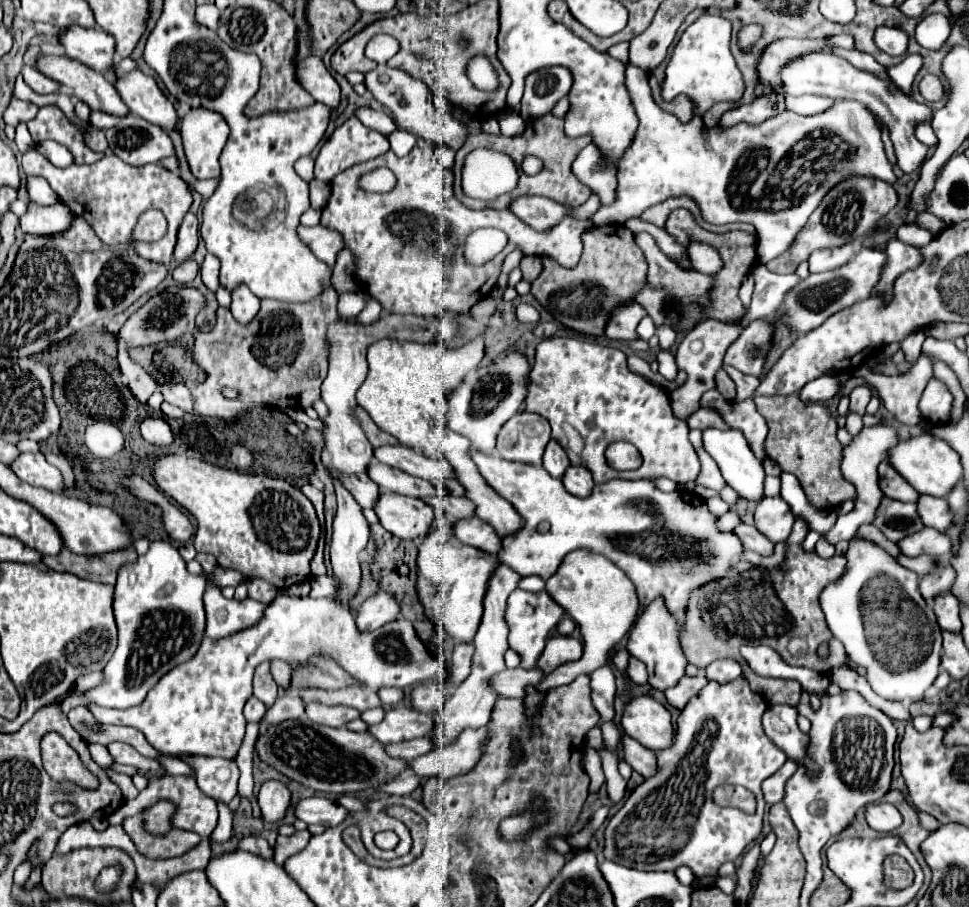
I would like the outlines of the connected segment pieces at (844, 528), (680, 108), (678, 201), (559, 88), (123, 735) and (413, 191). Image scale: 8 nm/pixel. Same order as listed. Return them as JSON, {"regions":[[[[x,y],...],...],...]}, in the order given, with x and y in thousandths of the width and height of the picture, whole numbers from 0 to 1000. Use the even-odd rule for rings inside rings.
{"regions":[[[[906,467],[906,470],[890,472],[888,479],[881,481],[879,487],[869,494],[869,509],[867,509],[869,525],[871,525],[877,534],[881,534],[881,536],[883,536],[883,542],[885,542],[885,549],[883,549],[883,553],[881,553],[881,562],[879,562],[877,567],[873,567],[873,569],[865,569],[863,576],[861,576],[861,580],[859,580],[854,587],[850,587],[850,589],[846,589],[846,587],[842,587],[842,584],[836,584],[834,591],[832,591],[832,595],[830,595],[830,600],[828,600],[830,606],[838,609],[840,602],[842,602],[842,598],[844,598],[846,593],[852,593],[857,600],[865,600],[865,598],[869,598],[869,595],[877,595],[877,593],[883,589],[883,584],[885,584],[888,578],[898,578],[898,576],[902,573],[902,564],[904,564],[904,560],[906,560],[906,556],[908,556],[908,549],[912,547],[910,540],[906,538],[906,520],[904,520],[904,516],[906,516],[906,512],[914,505],[914,496],[921,494],[925,487],[927,487],[925,476],[923,476],[921,472],[916,472],[916,470],[908,470],[908,467]]],[[[675,79],[675,95],[671,95],[671,97],[673,97],[675,112],[677,112],[683,121],[687,121],[687,123],[696,126],[698,130],[702,130],[704,135],[714,132],[714,128],[716,128],[716,115],[712,112],[712,108],[708,108],[708,106],[698,106],[693,112],[685,112],[685,110],[681,108],[681,93],[679,93],[681,88],[679,88],[679,84],[681,84],[681,79]]],[[[708,216],[689,218],[689,221],[685,221],[685,223],[681,223],[681,225],[673,227],[671,232],[667,232],[667,234],[665,234],[660,240],[663,240],[663,243],[667,243],[667,245],[673,245],[673,247],[677,247],[677,249],[685,249],[685,245],[687,245],[689,236],[691,236],[696,229],[708,229],[708,232],[712,232],[712,234],[714,234],[714,238],[716,238],[717,244],[724,251],[737,257],[748,257],[759,252],[768,254],[772,257],[779,257],[778,249],[772,246],[755,246],[747,249],[739,249],[728,245],[724,243],[720,227],[716,225],[716,221],[712,221],[712,218],[708,218]]],[[[580,73],[557,75],[543,84],[539,106],[539,130],[549,132],[572,119],[572,115],[588,101],[590,82]]],[[[78,778],[76,783],[72,783],[70,794],[76,800],[76,805],[91,820],[107,820],[107,822],[111,822],[114,818],[130,818],[130,820],[138,822],[151,836],[163,836],[165,834],[165,829],[161,829],[140,803],[114,800],[114,798],[107,800],[105,796],[99,796],[99,792],[87,778]]],[[[429,161],[417,174],[411,174],[405,165],[400,165],[398,170],[386,174],[386,176],[380,176],[369,183],[363,183],[361,187],[355,187],[341,201],[343,216],[336,225],[336,229],[332,232],[330,247],[334,251],[341,251],[341,254],[347,254],[353,258],[357,273],[361,273],[369,284],[367,304],[374,311],[372,315],[384,329],[390,329],[390,333],[394,335],[394,340],[398,344],[436,346],[438,351],[450,348],[450,344],[454,344],[454,342],[481,346],[491,333],[495,333],[497,329],[502,329],[506,324],[506,320],[516,302],[522,280],[526,280],[533,273],[539,276],[539,280],[572,282],[582,295],[592,295],[596,291],[599,280],[601,280],[600,260],[612,250],[609,244],[594,243],[585,238],[580,241],[578,249],[572,249],[572,254],[553,256],[551,251],[539,247],[524,232],[485,232],[485,229],[481,229],[477,223],[473,223],[473,218],[469,218],[466,198],[469,198],[466,187],[456,185],[446,170],[442,170],[440,165]],[[386,183],[398,183],[407,190],[407,194],[411,196],[411,203],[407,209],[394,212],[394,214],[382,214],[380,209],[369,209],[369,196],[374,196],[374,192],[378,192],[378,187],[386,187]],[[493,251],[514,251],[514,254],[522,256],[524,271],[514,282],[510,282],[506,289],[497,291],[495,295],[489,295],[489,293],[481,291],[481,287],[477,282],[477,269],[479,269],[479,262]]]]}

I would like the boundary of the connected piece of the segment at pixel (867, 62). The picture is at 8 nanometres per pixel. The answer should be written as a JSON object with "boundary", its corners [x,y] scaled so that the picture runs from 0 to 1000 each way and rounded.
{"boundary":[[[857,55],[857,57],[867,62],[867,64],[871,64],[871,66],[875,66],[877,71],[881,71],[888,77],[894,77],[894,79],[900,79],[900,82],[904,82],[908,86],[918,88],[914,77],[912,77],[912,73],[908,73],[898,60],[892,60],[892,57],[885,57],[885,55]]]}

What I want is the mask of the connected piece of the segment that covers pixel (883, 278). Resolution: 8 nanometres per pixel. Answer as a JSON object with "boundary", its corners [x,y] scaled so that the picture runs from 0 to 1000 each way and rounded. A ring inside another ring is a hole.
{"boundary":[[[918,265],[914,271],[914,291],[910,293],[908,309],[902,318],[902,324],[910,326],[914,333],[921,331],[921,311],[927,307],[927,302],[931,302],[937,295],[943,295],[947,291],[949,291],[947,273],[927,267],[927,265]]]}

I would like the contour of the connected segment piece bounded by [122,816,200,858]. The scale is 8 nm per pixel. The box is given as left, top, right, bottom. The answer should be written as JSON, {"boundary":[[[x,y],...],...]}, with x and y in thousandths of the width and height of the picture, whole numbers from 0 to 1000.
{"boundary":[[[140,900],[128,902],[126,911],[128,911],[130,920],[134,920],[138,933],[142,933],[142,937],[147,937],[147,942],[151,942],[151,946],[180,946],[180,944],[194,939],[196,935],[200,935],[206,928],[204,920],[184,915],[184,913],[180,913],[171,922],[151,920]]]}

